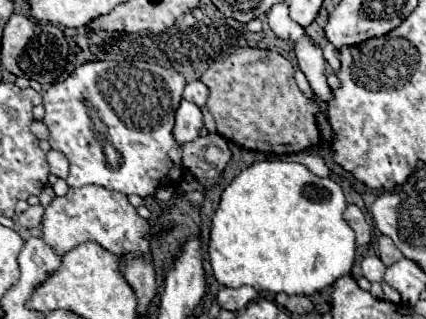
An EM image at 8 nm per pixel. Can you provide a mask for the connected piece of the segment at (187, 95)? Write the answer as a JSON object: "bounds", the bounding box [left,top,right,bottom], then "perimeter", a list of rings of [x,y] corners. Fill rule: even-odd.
{"bounds":[182,81,208,107],"perimeter":[[[192,81],[186,85],[184,89],[184,95],[182,95],[186,101],[192,101],[194,105],[202,107],[208,99],[208,87],[202,83],[202,81]]]}

